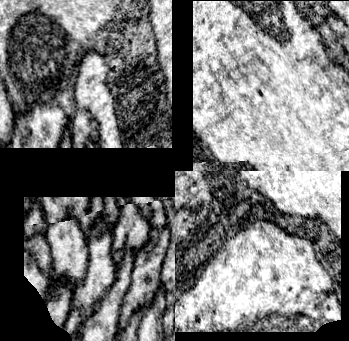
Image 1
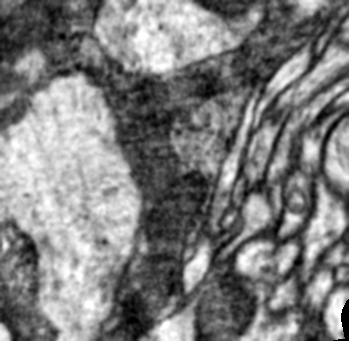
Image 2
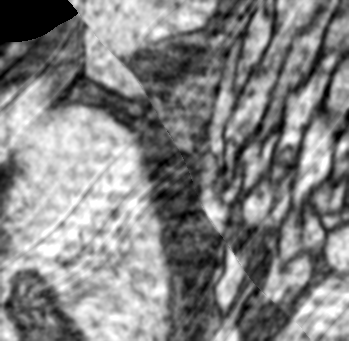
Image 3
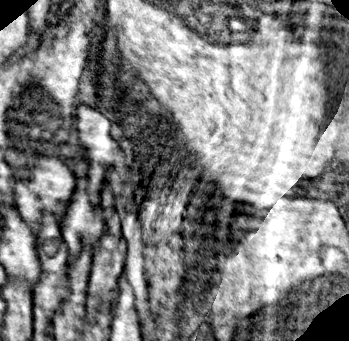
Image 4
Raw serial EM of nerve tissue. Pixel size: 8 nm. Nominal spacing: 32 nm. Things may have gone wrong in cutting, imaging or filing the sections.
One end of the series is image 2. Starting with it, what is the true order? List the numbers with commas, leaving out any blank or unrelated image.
2, 4, 3, 1

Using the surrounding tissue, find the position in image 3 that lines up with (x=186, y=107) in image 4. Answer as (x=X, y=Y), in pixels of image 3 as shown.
(x=144, y=264)

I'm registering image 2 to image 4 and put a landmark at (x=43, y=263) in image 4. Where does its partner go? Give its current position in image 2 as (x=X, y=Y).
(x=308, y=186)

